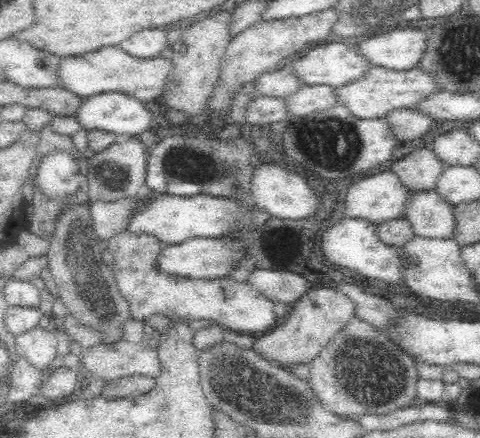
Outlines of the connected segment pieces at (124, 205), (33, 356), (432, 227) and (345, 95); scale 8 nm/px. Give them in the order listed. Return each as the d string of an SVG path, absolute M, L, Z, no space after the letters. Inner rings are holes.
M130 197L114 201L89 200L86 207L90 215L90 230L95 238L104 244L112 236L124 231L132 206Z
M33 328L15 337L18 354L28 358L39 370L49 372L49 366L56 353L56 336L53 331Z
M434 190L414 191L404 199L400 217L408 221L414 236L428 238L448 238L452 234L453 218L452 205L442 200Z
M371 65L360 78L346 82L342 86L332 87L332 96L336 102L344 106L355 118L383 119L390 110L408 108L413 109L420 98L426 98L428 94L436 92L436 85L432 84L428 73L420 72L420 69L395 71Z

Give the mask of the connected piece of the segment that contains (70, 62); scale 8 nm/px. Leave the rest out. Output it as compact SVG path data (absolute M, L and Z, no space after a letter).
M110 45L82 56L58 57L56 80L58 86L70 90L81 99L93 94L122 93L145 103L159 99L168 68L169 59L164 57L138 59L128 56L119 46Z

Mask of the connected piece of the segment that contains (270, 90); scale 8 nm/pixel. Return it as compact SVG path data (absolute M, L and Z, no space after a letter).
M285 68L268 71L256 76L252 85L254 85L254 91L258 93L258 96L280 98L296 92L303 84L302 81L298 81L294 77L294 73Z

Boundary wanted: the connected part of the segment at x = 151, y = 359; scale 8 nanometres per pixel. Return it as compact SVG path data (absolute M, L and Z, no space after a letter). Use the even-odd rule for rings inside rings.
M122 339L107 345L94 345L84 350L79 366L90 375L106 381L132 375L158 378L161 373L157 351L145 344Z

